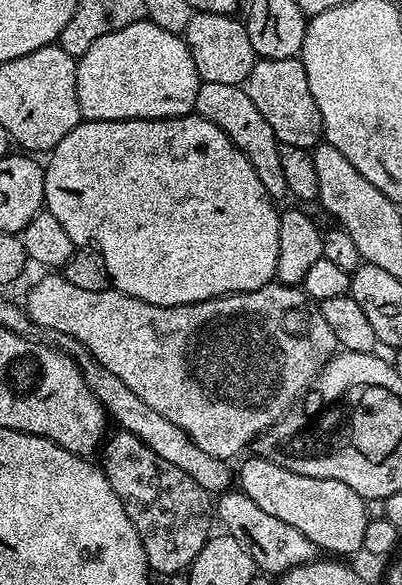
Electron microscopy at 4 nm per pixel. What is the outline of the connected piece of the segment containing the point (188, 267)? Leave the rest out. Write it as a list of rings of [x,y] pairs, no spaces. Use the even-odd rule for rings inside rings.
[[[196,113],[189,115],[181,115],[175,119],[121,119],[120,121],[104,121],[103,119],[92,119],[83,121],[76,125],[76,129],[72,129],[72,133],[68,133],[68,137],[64,137],[64,141],[60,141],[54,146],[54,150],[49,152],[48,158],[44,163],[44,197],[46,198],[45,210],[52,213],[52,217],[56,217],[56,221],[60,221],[60,225],[64,225],[64,233],[68,233],[68,237],[72,237],[75,248],[93,249],[104,261],[106,272],[110,278],[113,290],[122,291],[126,295],[136,297],[145,303],[152,305],[160,305],[161,307],[179,307],[180,305],[188,305],[189,303],[199,303],[200,301],[208,301],[209,299],[218,299],[222,295],[239,295],[245,291],[255,291],[261,287],[266,287],[278,274],[278,250],[280,249],[280,229],[278,228],[278,217],[280,214],[275,200],[271,199],[268,192],[264,189],[264,185],[260,185],[260,177],[256,177],[256,169],[252,169],[252,165],[248,161],[248,157],[244,157],[244,153],[240,153],[240,149],[236,149],[236,145],[232,145],[232,141],[220,129],[216,129],[216,125],[212,125],[212,121],[204,121]]]

